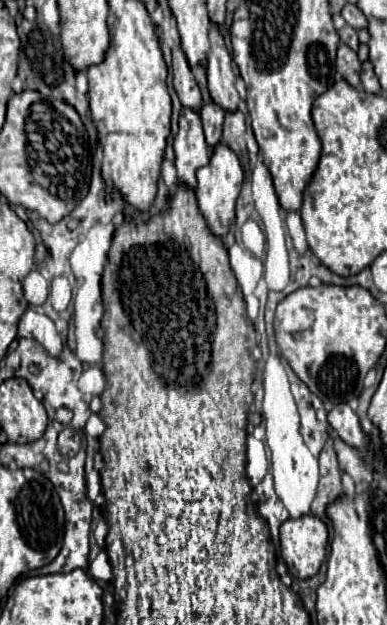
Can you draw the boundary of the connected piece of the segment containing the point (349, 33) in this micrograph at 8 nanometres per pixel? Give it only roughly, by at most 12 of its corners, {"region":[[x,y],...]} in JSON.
{"region":[[351,26],[339,30],[341,42],[353,50],[359,48],[357,30]]}

